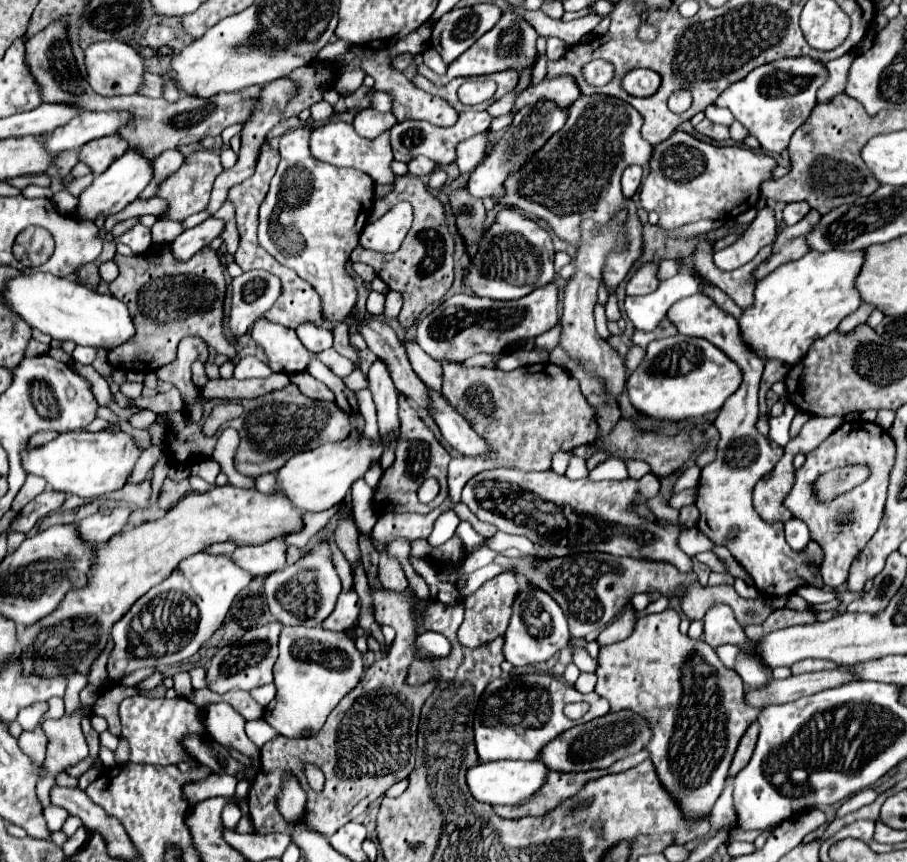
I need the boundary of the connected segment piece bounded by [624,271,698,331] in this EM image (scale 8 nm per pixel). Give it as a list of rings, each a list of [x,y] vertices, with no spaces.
[[[678,271],[674,277],[662,281],[654,293],[642,297],[628,295],[624,301],[624,309],[636,329],[652,331],[678,299],[690,297],[696,291],[698,291],[698,279],[684,271]]]

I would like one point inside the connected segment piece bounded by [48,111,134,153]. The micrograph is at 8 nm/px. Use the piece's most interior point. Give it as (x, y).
(88, 126)

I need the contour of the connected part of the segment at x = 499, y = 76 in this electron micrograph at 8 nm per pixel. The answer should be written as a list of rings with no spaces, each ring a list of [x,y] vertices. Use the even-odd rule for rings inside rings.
[[[516,71],[493,73],[488,75],[487,78],[492,79],[492,81],[498,85],[498,89],[496,89],[494,97],[492,97],[488,103],[494,103],[494,101],[498,101],[500,97],[504,97],[504,95],[506,95],[506,93],[510,93],[510,91],[516,87],[516,83],[518,83],[518,75],[516,75]]]

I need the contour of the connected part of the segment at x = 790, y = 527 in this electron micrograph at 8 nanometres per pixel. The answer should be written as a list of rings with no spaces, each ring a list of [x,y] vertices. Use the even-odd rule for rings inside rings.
[[[788,519],[784,523],[786,527],[786,541],[792,549],[804,549],[804,545],[810,541],[810,531],[806,527],[806,523],[802,523],[800,519]]]

